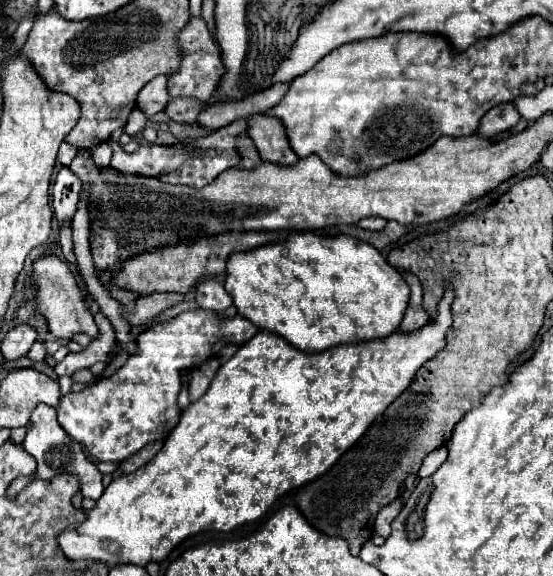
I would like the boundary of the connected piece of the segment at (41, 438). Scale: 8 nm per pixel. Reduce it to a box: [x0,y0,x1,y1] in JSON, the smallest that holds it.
[23,404,103,498]

